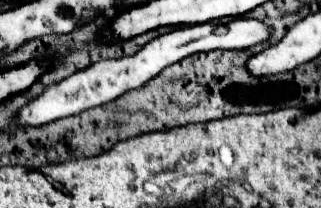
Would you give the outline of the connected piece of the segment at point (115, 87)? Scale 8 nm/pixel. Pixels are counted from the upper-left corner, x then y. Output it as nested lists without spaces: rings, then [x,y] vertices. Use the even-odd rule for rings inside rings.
[[[236,18],[228,24],[204,22],[204,24],[192,24],[188,28],[174,30],[170,34],[154,38],[134,56],[126,56],[120,60],[100,60],[100,62],[90,64],[88,68],[72,74],[70,78],[66,78],[62,82],[48,86],[48,92],[44,92],[44,96],[38,96],[36,100],[32,100],[32,104],[26,104],[24,108],[20,108],[20,120],[24,120],[24,124],[34,124],[34,122],[44,124],[44,122],[52,122],[58,118],[80,114],[88,108],[108,104],[132,88],[140,88],[140,84],[146,84],[152,76],[160,74],[164,68],[180,62],[186,56],[192,56],[198,52],[210,52],[210,50],[218,50],[218,48],[244,50],[244,48],[256,46],[256,44],[268,42],[272,38],[272,34],[274,34],[274,30],[270,26],[266,26],[260,20],[248,20],[248,18]]]

